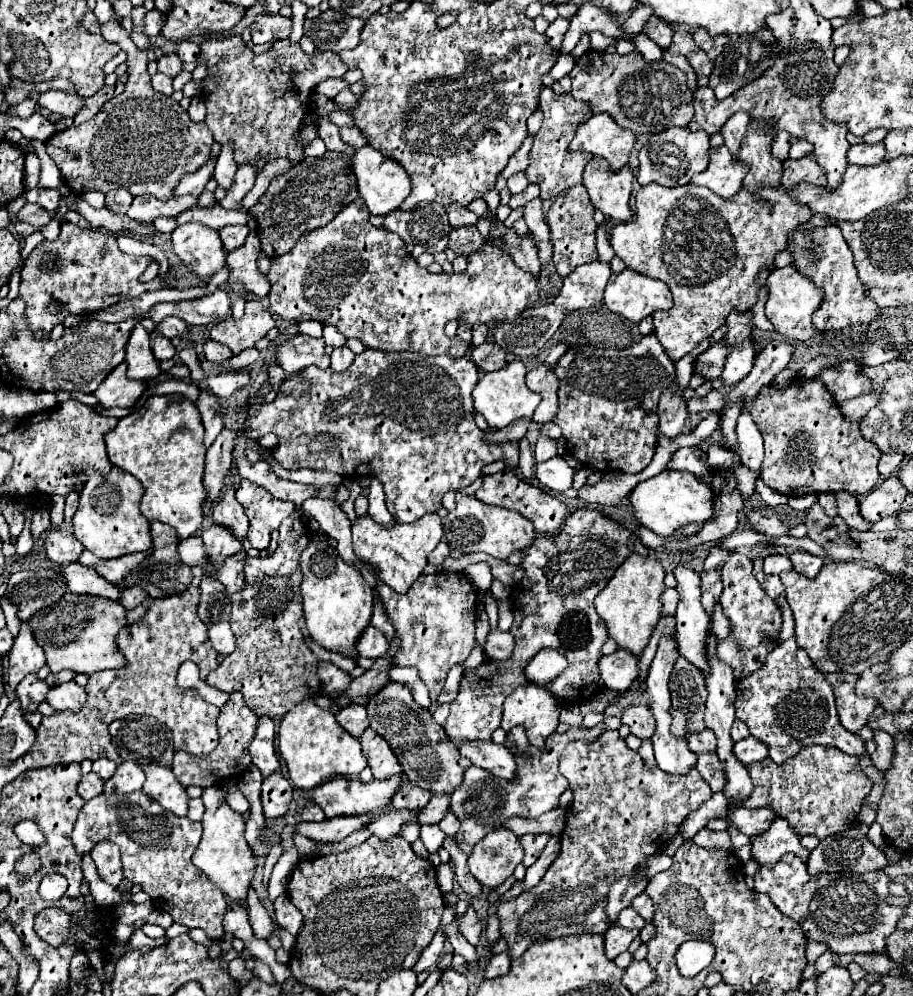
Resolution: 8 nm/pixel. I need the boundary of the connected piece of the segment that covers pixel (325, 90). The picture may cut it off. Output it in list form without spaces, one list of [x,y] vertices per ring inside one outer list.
[[[326,78],[326,82],[320,82],[320,86],[316,86],[316,92],[334,100],[334,96],[344,88],[348,88],[348,84],[342,78]]]

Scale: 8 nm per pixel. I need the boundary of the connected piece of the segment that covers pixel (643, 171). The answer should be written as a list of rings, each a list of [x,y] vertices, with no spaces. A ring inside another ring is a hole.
[[[668,128],[660,134],[652,134],[648,144],[638,152],[638,182],[640,184],[662,184],[662,186],[682,186],[698,172],[704,172],[708,166],[708,134],[690,132],[686,128]]]

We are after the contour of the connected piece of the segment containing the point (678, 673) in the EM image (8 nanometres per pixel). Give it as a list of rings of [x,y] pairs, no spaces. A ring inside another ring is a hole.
[[[682,656],[674,662],[672,668],[670,694],[672,706],[688,714],[688,732],[694,734],[704,730],[704,702],[708,696],[704,686],[704,674]]]

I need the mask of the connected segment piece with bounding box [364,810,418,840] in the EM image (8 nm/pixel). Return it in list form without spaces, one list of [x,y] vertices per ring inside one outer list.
[[[392,810],[384,816],[380,816],[378,820],[370,822],[368,826],[364,826],[368,832],[372,832],[374,836],[378,836],[380,840],[388,840],[400,834],[402,824],[410,824],[410,822],[418,822],[418,814],[416,812],[408,812],[408,810]]]

